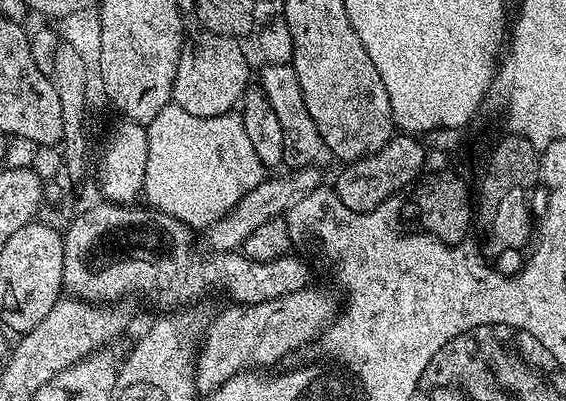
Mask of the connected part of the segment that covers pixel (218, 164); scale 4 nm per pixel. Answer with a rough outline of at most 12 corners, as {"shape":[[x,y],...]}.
{"shape":[[237,114],[148,125],[145,202],[210,227],[264,168]]}

